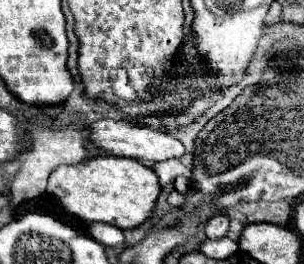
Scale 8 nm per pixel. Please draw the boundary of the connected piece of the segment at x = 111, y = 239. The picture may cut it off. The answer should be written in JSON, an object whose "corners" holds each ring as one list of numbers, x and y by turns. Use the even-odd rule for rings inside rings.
{"corners":[[91,222,89,224,89,234,99,240,99,244,103,246,119,246,125,242,123,230,111,224,99,224,99,222]]}

